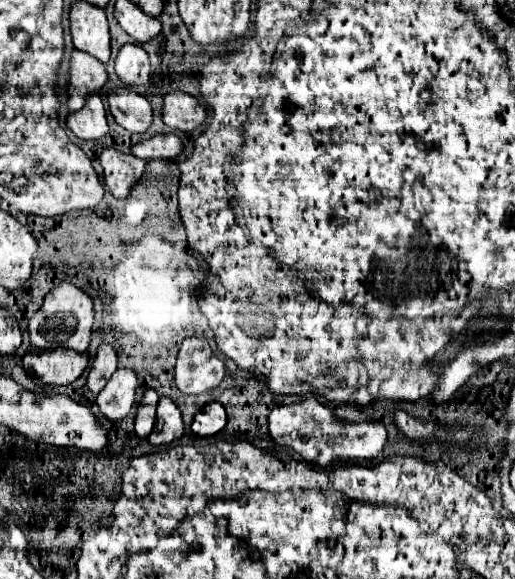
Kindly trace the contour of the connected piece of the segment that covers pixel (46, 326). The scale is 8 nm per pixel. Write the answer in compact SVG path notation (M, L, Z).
M60 283L46 295L42 309L30 319L30 327L28 327L30 343L34 349L42 349L42 351L64 347L84 353L90 345L92 321L94 321L92 299L72 283Z

